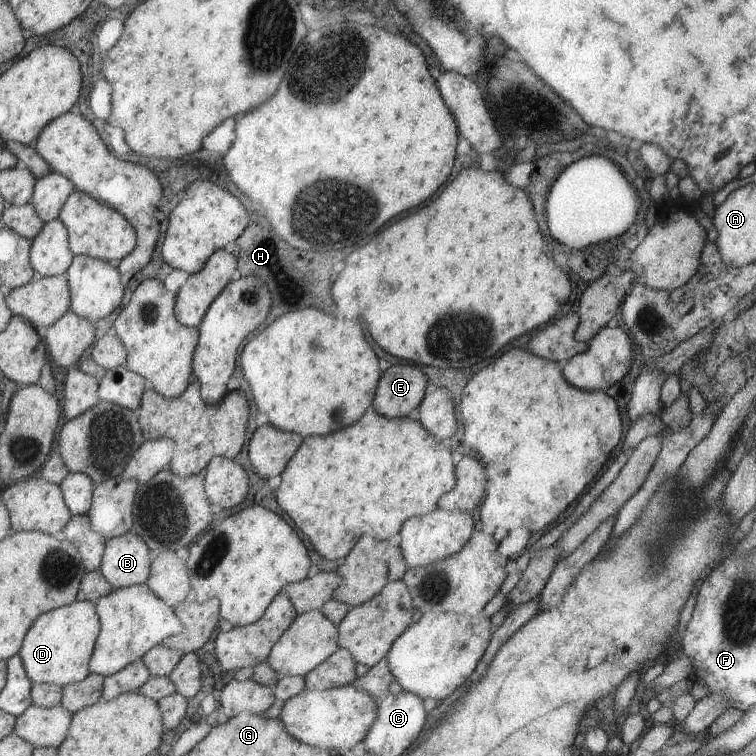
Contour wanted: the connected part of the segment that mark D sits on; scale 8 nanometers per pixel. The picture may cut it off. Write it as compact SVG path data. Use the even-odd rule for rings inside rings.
M75 600L40 614L24 634L18 652L27 678L32 683L60 687L84 679L89 673L89 659L99 631L99 619L93 602Z

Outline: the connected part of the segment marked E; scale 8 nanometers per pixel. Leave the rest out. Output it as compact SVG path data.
M409 364L389 365L380 374L371 406L387 418L406 417L425 396L426 376Z

